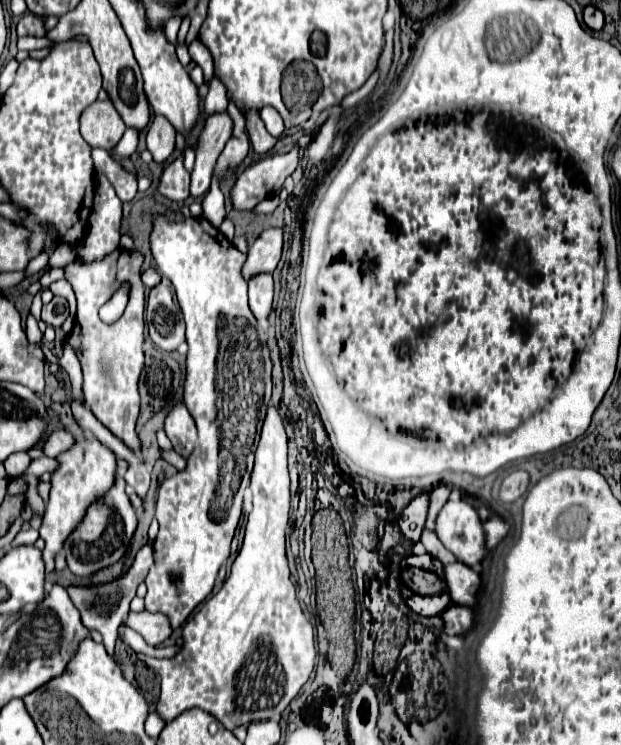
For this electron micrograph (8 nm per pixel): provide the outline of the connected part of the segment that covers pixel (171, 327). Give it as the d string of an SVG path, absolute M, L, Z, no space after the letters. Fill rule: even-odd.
M162 280L150 290L146 306L146 324L152 342L166 352L174 352L182 342L186 342L186 326L182 320L182 312L168 280Z

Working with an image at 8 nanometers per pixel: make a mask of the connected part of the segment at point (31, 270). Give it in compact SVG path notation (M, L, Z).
M40 252L35 259L32 259L25 271L27 273L27 277L39 272L48 264L48 256L46 256L46 252Z

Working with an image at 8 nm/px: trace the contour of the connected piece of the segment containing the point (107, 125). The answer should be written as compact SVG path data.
M96 100L92 106L88 106L88 110L84 110L80 130L90 146L112 150L120 142L126 124L110 100Z

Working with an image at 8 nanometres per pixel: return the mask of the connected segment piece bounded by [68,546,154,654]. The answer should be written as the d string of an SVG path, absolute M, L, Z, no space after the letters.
M144 546L140 548L140 552L136 554L136 560L130 568L128 574L124 574L120 580L112 582L112 584L102 584L102 586L94 586L94 588L76 588L76 586L70 586L68 588L68 594L74 602L74 606L80 610L80 616L82 616L82 622L86 628L90 630L98 630L102 632L102 638L104 638L104 646L108 650L108 654L114 654L114 642L116 642L116 636L118 636L118 626L124 622L124 618L128 616L130 612L130 602L132 598L136 596L136 588L140 582L144 582L144 578L148 576L148 570L150 566L154 566L154 550L152 546Z

